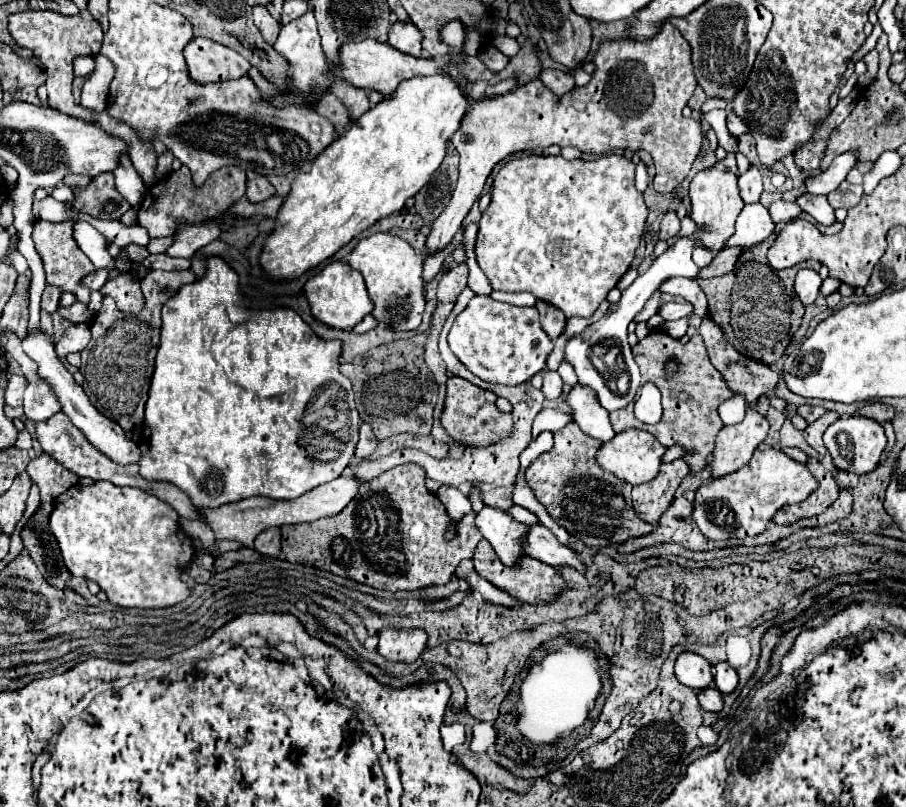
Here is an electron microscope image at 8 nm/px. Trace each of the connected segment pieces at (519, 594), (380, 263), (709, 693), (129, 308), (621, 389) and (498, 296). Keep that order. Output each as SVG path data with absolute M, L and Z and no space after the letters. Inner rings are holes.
M485 539L479 541L471 559L473 559L473 565L475 565L475 569L481 577L491 581L497 589L503 589L505 593L511 593L511 597L515 597L519 601L525 601L525 603L551 601L563 589L563 579L557 575L557 571L553 567L523 555L523 565L519 565L519 569L511 569L509 565L503 565L499 561L499 557L495 557L495 551L491 549L491 545L487 545Z
M375 233L355 245L349 265L363 273L369 297L375 305L371 315L379 325L387 325L391 331L413 331L421 325L421 315L425 311L425 259L427 255L417 253L405 239L391 233Z
M711 687L711 689L701 689L697 693L697 699L699 699L699 705L705 709L705 711L721 711L723 707L723 695Z
M123 273L101 287L101 295L109 295L115 299L119 311L123 313L141 313L145 305L145 297L139 287L139 279L135 273Z
M695 229L689 237L679 237L675 245L671 245L663 255L659 255L651 267L635 279L635 283L623 291L621 301L617 305L611 305L609 311L593 325L589 325L583 333L573 337L565 347L565 361L569 361L575 367L575 373L579 377L581 385L593 387L597 391L599 403L607 411L617 411L625 405L629 405L635 399L637 389L641 387L642 376L639 367L632 354L632 348L627 343L628 325L633 317L641 313L645 303L651 299L651 295L663 285L663 281L671 277L689 277L695 279L699 273L699 267L693 263L691 253L699 245L699 237L703 237L707 229Z
M492 291L490 297L496 301L507 302L521 307L535 306L537 302L535 296L526 292L507 293L503 291Z

